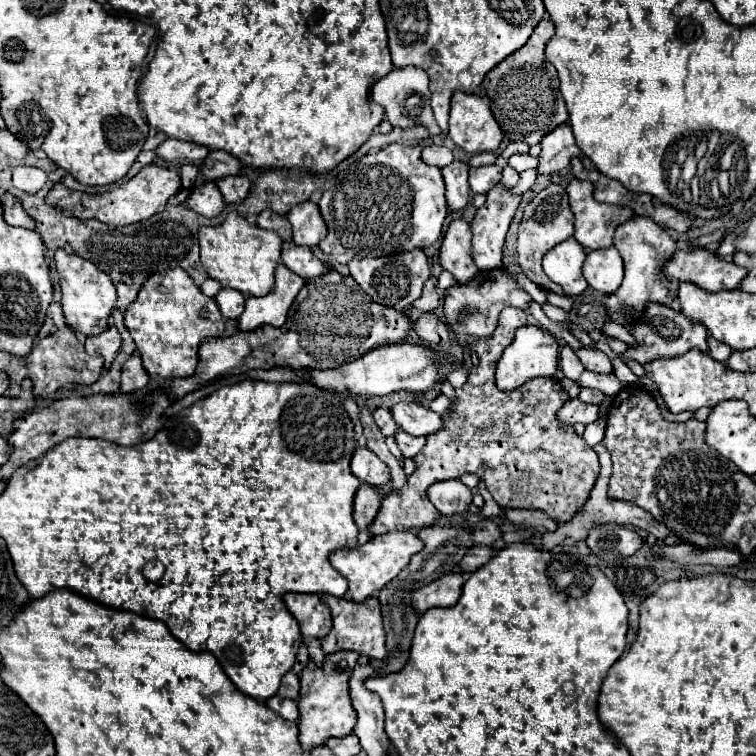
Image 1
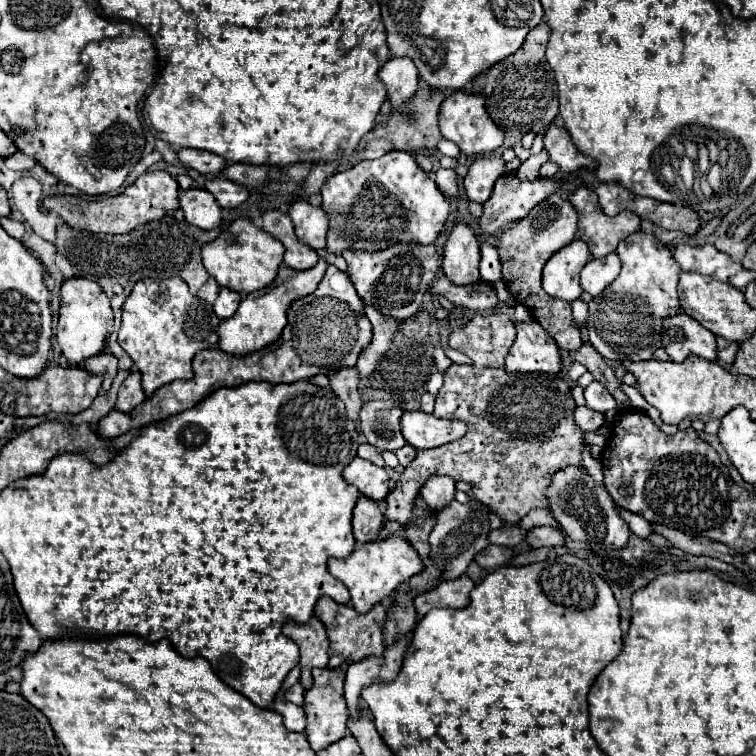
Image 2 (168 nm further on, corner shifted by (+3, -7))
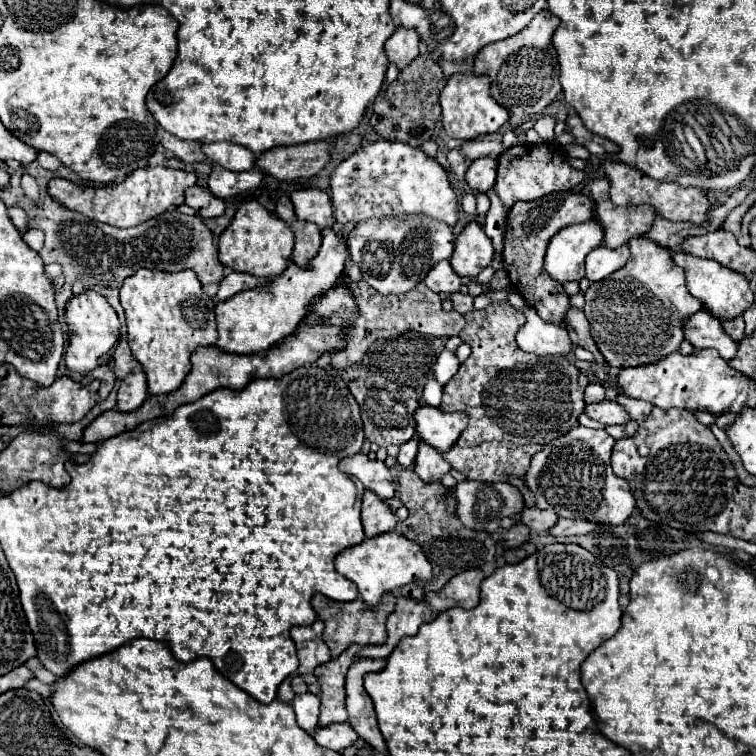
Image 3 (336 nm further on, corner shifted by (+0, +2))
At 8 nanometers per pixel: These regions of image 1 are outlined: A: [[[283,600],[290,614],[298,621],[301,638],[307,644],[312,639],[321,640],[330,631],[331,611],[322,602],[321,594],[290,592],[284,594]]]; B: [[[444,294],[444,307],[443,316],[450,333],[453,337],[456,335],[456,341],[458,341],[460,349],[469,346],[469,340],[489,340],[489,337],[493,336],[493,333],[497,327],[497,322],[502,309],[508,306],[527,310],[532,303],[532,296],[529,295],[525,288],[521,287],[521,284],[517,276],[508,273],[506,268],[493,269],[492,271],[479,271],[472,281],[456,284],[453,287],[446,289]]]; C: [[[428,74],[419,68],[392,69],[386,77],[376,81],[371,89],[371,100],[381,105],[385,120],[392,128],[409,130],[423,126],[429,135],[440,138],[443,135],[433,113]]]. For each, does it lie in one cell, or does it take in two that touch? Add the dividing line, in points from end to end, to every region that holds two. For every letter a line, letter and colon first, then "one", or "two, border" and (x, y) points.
A: one
B: one
C: one

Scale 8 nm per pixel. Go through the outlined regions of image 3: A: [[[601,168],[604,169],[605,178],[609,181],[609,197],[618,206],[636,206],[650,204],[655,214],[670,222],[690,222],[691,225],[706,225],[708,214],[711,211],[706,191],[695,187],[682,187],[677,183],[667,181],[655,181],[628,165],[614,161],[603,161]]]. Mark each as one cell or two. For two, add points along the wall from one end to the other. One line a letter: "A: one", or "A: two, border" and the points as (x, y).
A: one

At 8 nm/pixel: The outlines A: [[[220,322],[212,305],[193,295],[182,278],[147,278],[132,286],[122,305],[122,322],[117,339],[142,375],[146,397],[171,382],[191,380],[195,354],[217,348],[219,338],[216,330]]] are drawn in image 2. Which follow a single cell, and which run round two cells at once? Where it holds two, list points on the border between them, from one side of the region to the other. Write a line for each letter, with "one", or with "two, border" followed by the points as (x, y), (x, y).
A: one

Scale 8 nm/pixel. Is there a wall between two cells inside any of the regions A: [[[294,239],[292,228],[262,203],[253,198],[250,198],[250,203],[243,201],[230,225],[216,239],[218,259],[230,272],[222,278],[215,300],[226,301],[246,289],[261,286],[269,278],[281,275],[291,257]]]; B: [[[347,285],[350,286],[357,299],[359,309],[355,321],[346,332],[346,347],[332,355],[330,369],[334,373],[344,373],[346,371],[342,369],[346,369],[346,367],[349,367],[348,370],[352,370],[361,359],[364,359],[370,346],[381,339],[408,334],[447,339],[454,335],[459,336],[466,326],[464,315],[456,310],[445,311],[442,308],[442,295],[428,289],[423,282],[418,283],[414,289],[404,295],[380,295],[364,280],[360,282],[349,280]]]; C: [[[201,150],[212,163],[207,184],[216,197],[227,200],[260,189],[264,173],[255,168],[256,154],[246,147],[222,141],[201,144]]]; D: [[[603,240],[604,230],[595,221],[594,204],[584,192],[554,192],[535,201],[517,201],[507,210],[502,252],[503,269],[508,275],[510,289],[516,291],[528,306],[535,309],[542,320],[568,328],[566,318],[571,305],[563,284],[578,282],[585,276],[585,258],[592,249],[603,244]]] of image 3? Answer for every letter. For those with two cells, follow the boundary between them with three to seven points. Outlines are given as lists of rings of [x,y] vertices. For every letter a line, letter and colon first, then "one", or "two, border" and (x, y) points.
A: two, border (230, 271), (253, 274), (264, 280)
B: one
C: two, border (212, 164), (221, 164), (230, 170), (237, 171), (254, 168)
D: two, border (594, 218), (564, 226), (548, 242), (545, 251), (544, 267), (551, 278), (562, 284)

